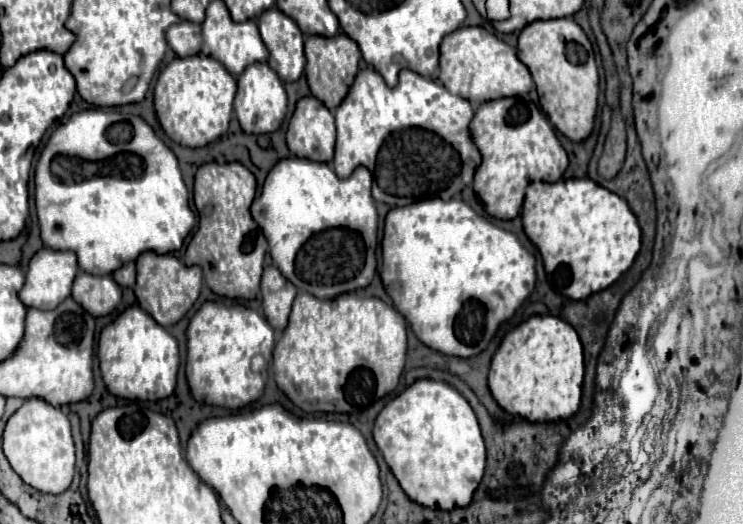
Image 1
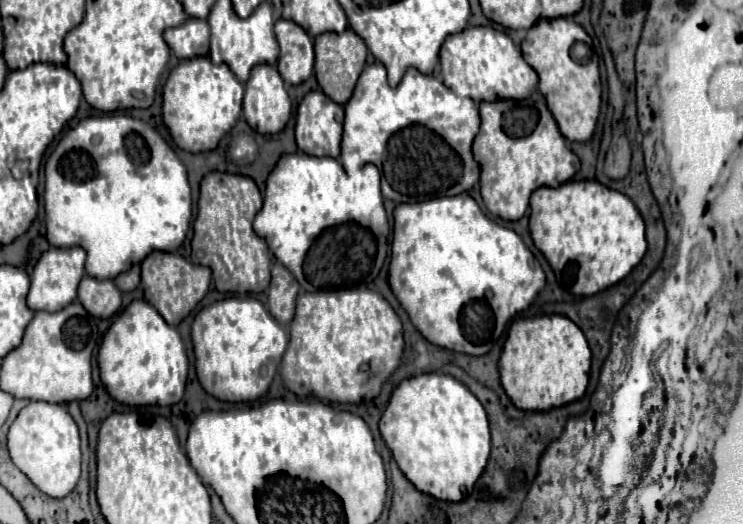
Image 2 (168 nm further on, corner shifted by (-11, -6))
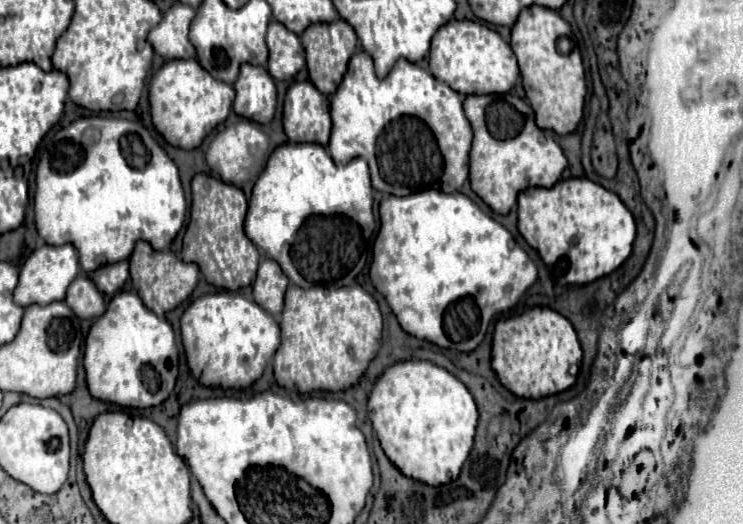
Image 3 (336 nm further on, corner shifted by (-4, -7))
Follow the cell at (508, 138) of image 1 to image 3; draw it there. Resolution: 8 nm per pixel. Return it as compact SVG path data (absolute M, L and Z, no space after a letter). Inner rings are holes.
M491 94L491 96L467 96L463 102L465 116L473 126L473 144L469 152L469 182L471 190L497 214L509 214L517 204L517 194L529 186L551 188L567 168L567 158L555 138L537 128L533 110L515 94Z

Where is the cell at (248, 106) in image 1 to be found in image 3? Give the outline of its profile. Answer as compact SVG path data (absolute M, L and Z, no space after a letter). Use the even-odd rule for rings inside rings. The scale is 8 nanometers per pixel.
M243 64L233 88L237 92L237 98L233 102L235 114L255 124L269 124L273 120L277 90L273 78L263 66Z

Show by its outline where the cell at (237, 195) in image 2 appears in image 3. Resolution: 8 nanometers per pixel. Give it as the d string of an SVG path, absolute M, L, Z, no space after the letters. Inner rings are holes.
M197 174L191 182L193 202L191 220L183 238L183 260L201 268L205 280L217 288L241 290L251 286L257 274L259 252L245 236L243 222L247 214L247 198L241 188L225 184L209 174Z

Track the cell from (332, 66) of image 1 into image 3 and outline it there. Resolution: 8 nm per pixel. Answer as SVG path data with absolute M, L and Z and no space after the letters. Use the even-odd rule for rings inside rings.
M335 20L329 24L313 24L303 32L301 42L303 42L305 54L307 54L309 80L315 84L315 88L321 94L333 96L347 72L349 58L355 54L355 48L357 48L357 36L355 36L353 28L349 24L345 24L345 20Z

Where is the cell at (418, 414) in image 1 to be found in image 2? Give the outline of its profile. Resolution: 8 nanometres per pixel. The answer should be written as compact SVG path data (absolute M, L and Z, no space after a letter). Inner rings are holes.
M422 373L404 379L392 391L390 401L380 417L380 433L408 481L422 493L442 501L462 501L462 487L464 491L474 487L490 455L490 429L482 403L468 391L464 383L444 373Z

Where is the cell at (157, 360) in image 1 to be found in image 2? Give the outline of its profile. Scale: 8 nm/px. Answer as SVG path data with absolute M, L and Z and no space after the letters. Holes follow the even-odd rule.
M142 299L132 301L108 327L98 349L98 367L110 397L124 405L168 407L184 395L188 359L180 333L164 323L162 315Z

